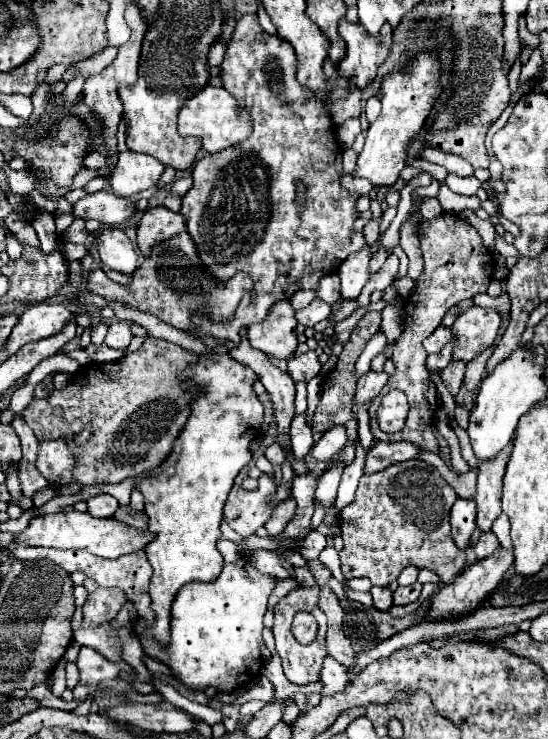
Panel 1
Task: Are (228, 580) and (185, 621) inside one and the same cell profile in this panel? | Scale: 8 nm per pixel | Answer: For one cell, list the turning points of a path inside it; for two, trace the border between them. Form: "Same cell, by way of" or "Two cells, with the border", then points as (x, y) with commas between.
Same cell, by way of (210, 603)

